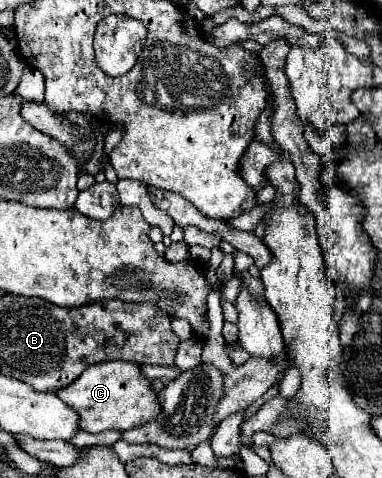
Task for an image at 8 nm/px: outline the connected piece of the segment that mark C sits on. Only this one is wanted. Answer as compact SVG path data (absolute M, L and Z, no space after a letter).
M106 361L86 369L72 385L56 391L58 397L74 407L80 415L80 429L88 433L102 433L106 429L128 431L140 427L160 415L160 399L152 389L152 383L138 363Z

